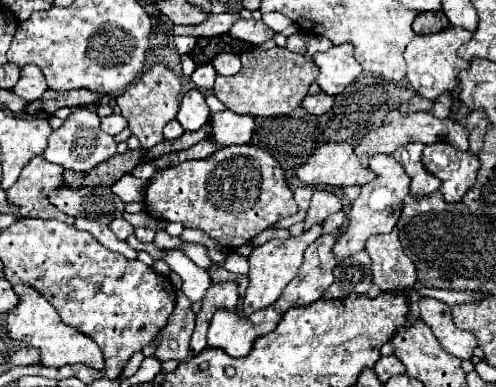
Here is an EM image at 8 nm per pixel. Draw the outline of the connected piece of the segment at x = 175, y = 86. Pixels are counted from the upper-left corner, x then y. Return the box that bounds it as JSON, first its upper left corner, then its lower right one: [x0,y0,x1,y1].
[117,62,181,150]

